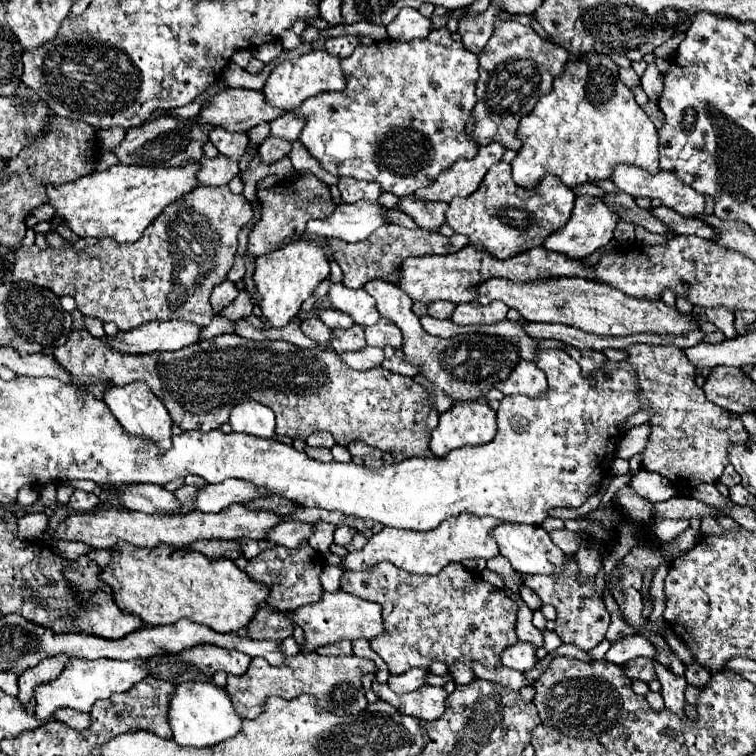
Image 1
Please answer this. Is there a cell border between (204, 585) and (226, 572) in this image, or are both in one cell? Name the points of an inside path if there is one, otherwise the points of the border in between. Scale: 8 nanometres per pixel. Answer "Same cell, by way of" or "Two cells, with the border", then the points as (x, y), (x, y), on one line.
Same cell, by way of (215, 579)

